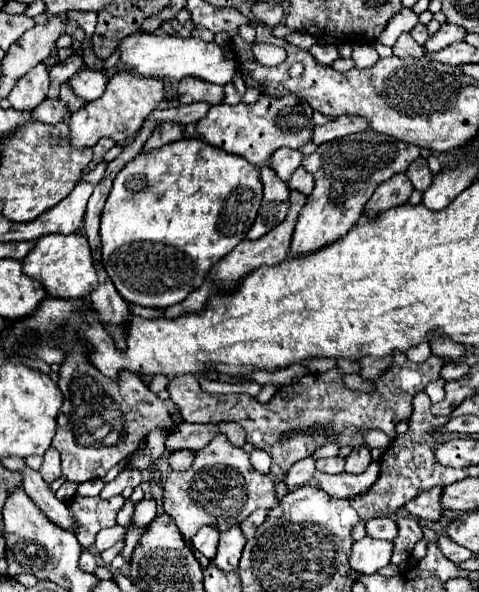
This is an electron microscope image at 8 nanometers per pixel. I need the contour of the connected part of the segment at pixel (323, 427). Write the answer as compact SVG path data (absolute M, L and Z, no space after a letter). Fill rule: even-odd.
M396 352L392 356L392 366L374 382L376 388L372 392L356 392L346 388L342 378L346 374L360 372L360 368L356 360L342 358L336 360L336 368L324 374L308 374L298 382L292 382L290 386L282 386L264 404L246 394L208 394L200 388L194 376L174 376L168 384L168 392L170 400L174 400L174 404L180 408L180 414L186 422L220 424L224 420L232 420L240 424L246 430L246 442L270 454L270 474L274 474L282 482L286 470L294 462L310 456L318 446L326 442L326 436L332 432L340 436L338 442L342 446L360 446L362 438L356 436L356 432L366 428L378 428L386 436L396 438L394 426L400 420L410 418L414 394L424 390L430 380L438 380L442 366L444 360L438 360L438 356L434 354L426 362L414 364L406 358L404 352ZM400 366L406 366L406 382L400 382Z

